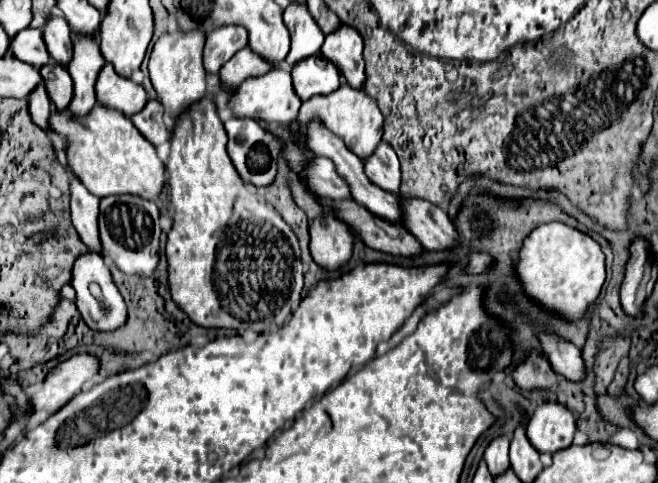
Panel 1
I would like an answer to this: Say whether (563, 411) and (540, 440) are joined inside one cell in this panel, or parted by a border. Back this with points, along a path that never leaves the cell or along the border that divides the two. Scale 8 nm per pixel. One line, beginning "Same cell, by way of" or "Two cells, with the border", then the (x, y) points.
Same cell, by way of (540, 418)

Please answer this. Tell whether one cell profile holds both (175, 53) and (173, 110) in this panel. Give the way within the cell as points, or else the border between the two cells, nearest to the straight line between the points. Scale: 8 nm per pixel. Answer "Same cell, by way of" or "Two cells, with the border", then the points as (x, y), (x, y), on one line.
Same cell, by way of (168, 65)

